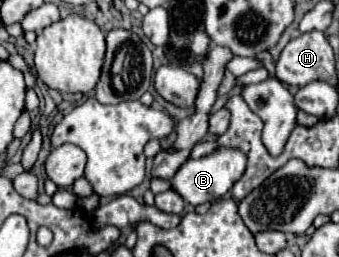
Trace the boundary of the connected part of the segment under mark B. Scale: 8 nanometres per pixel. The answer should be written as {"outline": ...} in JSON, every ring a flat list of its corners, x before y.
{"outline":[[218,147,206,157,188,159,172,177,172,189,176,189,190,205,200,205,206,201,214,203,232,189,232,185,244,175,244,169,246,169,246,155,240,149]]}

